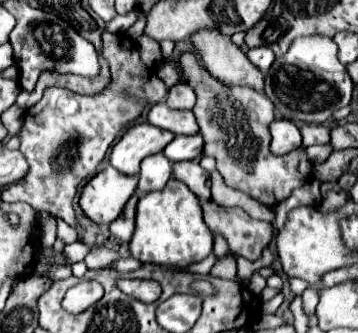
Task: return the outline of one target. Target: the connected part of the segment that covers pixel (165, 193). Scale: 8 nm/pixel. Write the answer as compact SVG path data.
M172 178L164 190L148 192L138 200L136 230L130 240L130 254L140 262L164 266L188 266L204 260L212 252L212 234L202 220L200 200L180 180Z

